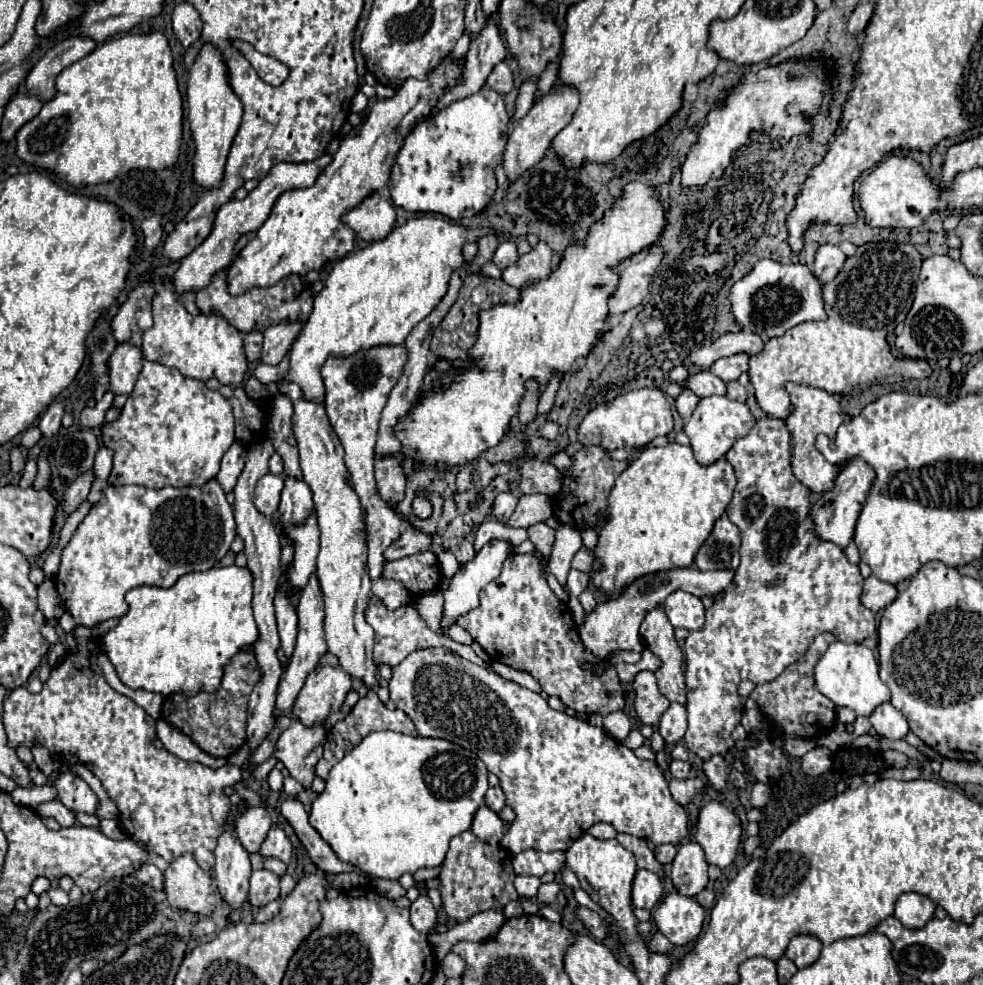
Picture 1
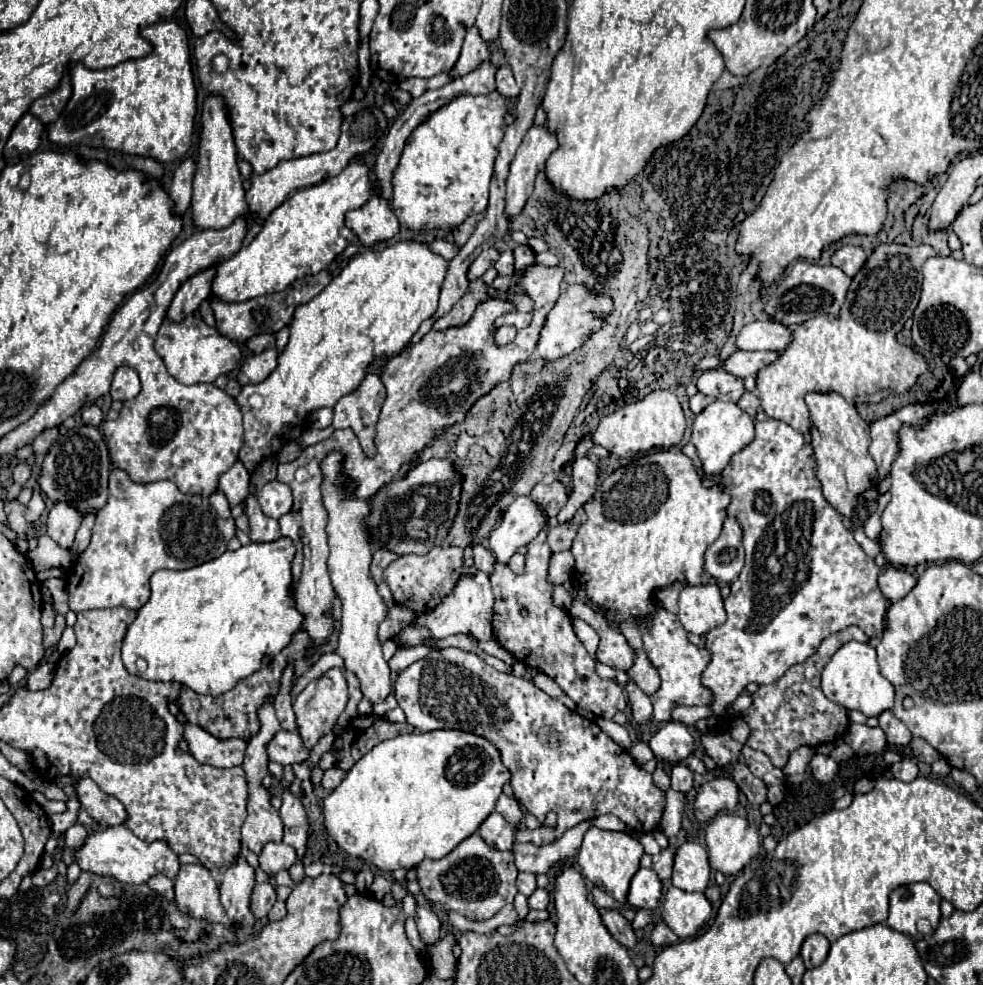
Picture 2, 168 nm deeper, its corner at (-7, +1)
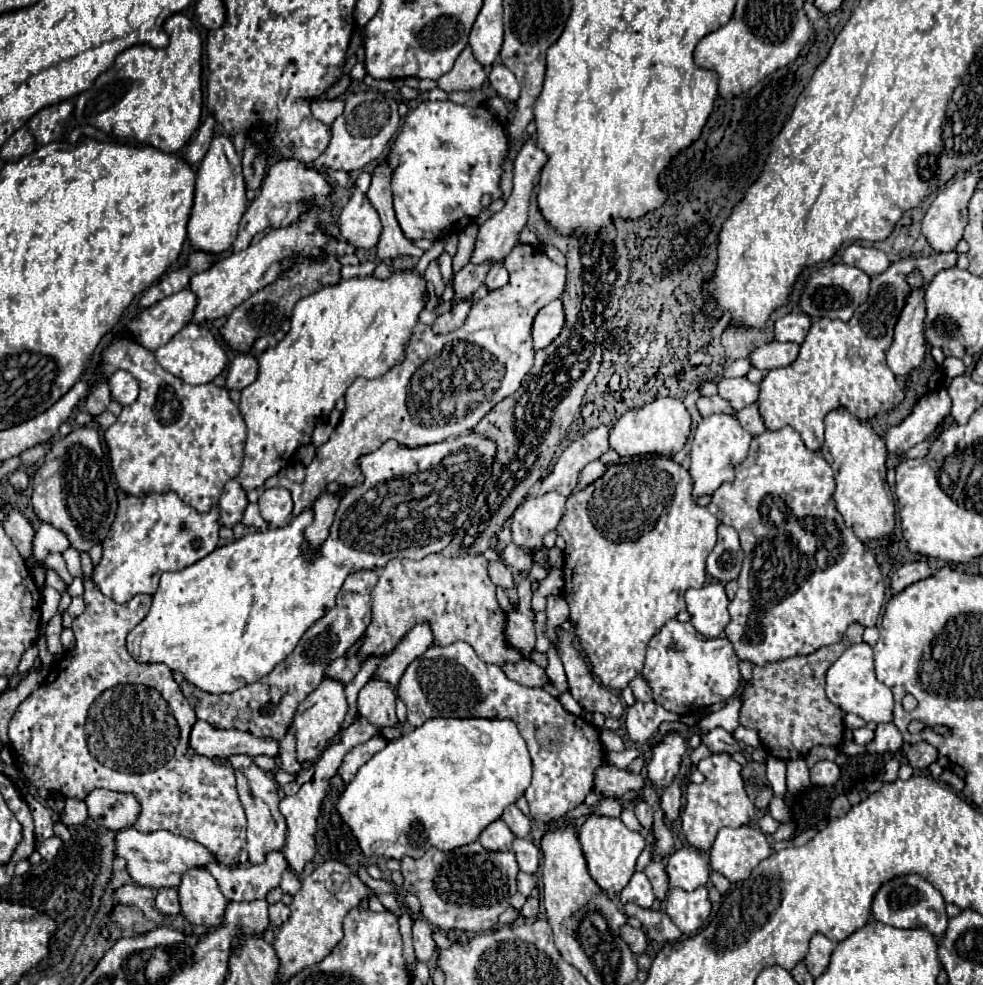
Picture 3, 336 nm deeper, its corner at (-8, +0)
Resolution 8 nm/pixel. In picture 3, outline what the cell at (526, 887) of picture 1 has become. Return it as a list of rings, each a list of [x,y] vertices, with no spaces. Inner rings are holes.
[[[518,872],[518,892],[520,894],[524,894],[528,898],[534,886],[536,886],[536,876],[526,874],[526,872]]]

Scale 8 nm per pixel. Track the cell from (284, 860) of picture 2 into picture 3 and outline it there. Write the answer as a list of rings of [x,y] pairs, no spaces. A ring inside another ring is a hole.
[[[268,852],[262,864],[248,868],[226,868],[218,862],[210,862],[206,870],[218,882],[226,900],[256,900],[264,898],[272,888],[280,884],[282,872],[288,868],[284,852]]]

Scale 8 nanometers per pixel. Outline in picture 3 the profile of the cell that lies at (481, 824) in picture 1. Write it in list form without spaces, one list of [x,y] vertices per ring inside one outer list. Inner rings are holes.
[[[502,818],[494,820],[492,824],[488,824],[484,828],[484,832],[480,834],[480,844],[486,848],[486,850],[510,850],[512,848],[512,840],[514,840],[514,834],[512,830],[506,826],[506,822]]]

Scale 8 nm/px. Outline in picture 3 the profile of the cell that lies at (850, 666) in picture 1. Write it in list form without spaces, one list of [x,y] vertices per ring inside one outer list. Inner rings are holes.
[[[866,642],[852,644],[828,670],[826,674],[826,696],[844,712],[858,714],[866,722],[890,722],[892,720],[892,692],[874,676],[872,648]]]

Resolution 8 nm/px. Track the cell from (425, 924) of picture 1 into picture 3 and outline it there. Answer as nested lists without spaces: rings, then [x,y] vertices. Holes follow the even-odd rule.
[[[416,918],[414,920],[414,950],[416,950],[416,958],[422,962],[428,962],[434,952],[436,952],[436,942],[434,942],[434,928],[424,920],[424,918]]]

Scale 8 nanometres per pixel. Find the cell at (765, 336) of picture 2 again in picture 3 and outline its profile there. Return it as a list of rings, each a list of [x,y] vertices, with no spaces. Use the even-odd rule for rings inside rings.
[[[790,312],[784,318],[778,318],[774,324],[774,340],[776,342],[794,342],[794,344],[802,344],[806,334],[808,334],[808,326],[810,326],[810,318],[806,314],[800,312]]]

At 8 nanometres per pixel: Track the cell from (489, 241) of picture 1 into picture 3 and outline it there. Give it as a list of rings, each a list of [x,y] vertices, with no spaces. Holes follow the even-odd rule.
[[[468,262],[454,276],[454,296],[456,298],[466,298],[472,292],[476,292],[478,286],[484,282],[484,278],[486,278],[486,274],[488,274],[490,268],[492,268],[492,262],[482,262],[482,264]]]

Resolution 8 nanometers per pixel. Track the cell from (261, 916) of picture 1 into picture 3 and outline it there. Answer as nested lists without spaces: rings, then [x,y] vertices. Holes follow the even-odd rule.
[[[276,902],[276,904],[270,906],[270,922],[272,922],[274,926],[284,924],[288,918],[290,918],[290,908],[288,908],[286,904]]]

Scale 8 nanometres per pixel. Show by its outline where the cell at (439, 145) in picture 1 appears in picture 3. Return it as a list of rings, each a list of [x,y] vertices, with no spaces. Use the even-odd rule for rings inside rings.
[[[450,100],[420,102],[418,108],[406,116],[402,132],[396,138],[394,148],[388,156],[390,166],[394,168],[394,210],[404,236],[410,240],[440,240],[464,230],[474,218],[478,218],[484,208],[488,208],[494,200],[500,198],[500,162],[504,160],[506,150],[506,132],[486,106],[468,108]]]

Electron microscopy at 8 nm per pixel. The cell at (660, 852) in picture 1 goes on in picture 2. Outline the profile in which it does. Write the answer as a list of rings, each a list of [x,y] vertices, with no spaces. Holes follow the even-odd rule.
[[[663,849],[659,855],[651,857],[651,869],[657,873],[661,881],[671,879],[671,869],[673,869],[673,853],[669,849]]]

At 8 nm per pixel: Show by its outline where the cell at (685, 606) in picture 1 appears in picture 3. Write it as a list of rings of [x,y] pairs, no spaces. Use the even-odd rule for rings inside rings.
[[[720,582],[690,588],[684,594],[692,626],[706,638],[716,638],[728,624],[728,598]]]

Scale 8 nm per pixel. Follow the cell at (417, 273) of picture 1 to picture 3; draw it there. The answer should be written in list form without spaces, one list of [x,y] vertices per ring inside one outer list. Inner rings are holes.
[[[416,268],[392,272],[390,278],[382,280],[376,276],[340,280],[334,286],[326,286],[316,294],[300,298],[290,318],[290,332],[272,350],[260,354],[258,380],[242,390],[240,414],[248,426],[248,440],[244,450],[244,462],[236,480],[246,492],[262,488],[264,482],[274,476],[280,468],[290,464],[294,452],[310,444],[312,430],[320,418],[328,418],[334,410],[336,400],[344,396],[346,388],[360,376],[380,378],[392,366],[400,364],[406,356],[406,346],[414,332],[420,312],[426,308],[428,282]]]

